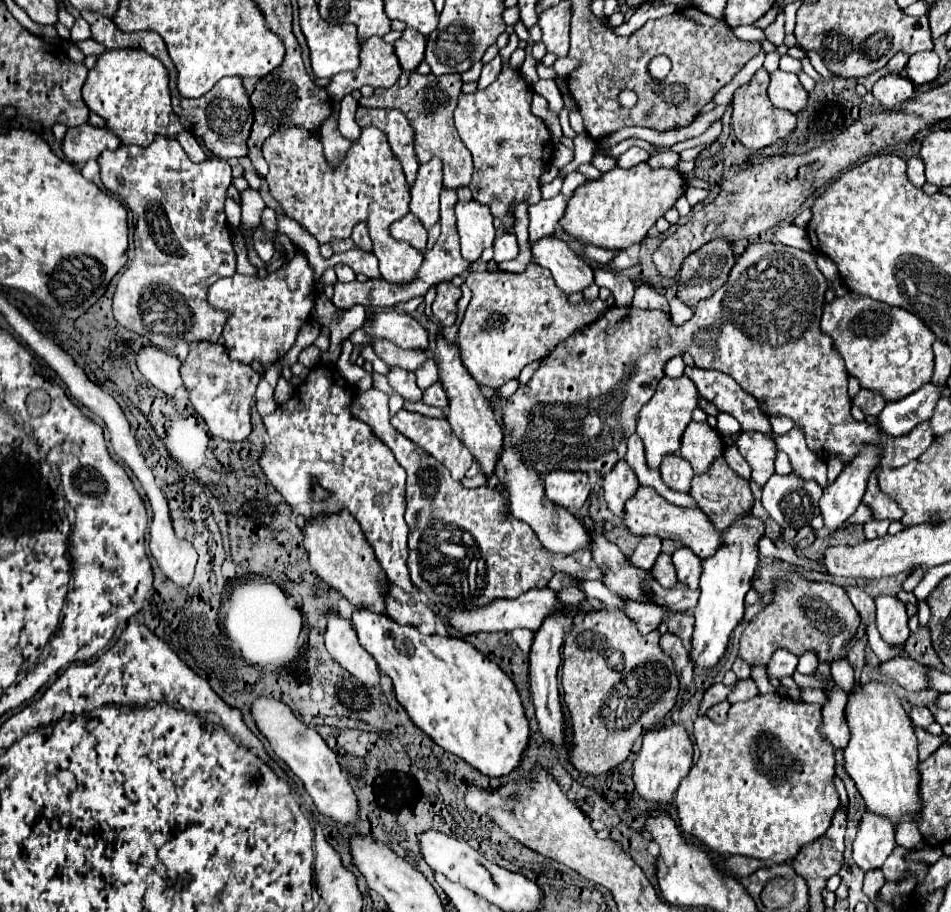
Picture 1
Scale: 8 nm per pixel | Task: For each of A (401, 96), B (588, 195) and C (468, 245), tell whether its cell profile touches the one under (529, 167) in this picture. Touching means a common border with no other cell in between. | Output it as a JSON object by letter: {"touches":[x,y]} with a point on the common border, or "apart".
{"A":{"touches":[462,140]},"B":"apart","C":{"touches":[485,206]}}

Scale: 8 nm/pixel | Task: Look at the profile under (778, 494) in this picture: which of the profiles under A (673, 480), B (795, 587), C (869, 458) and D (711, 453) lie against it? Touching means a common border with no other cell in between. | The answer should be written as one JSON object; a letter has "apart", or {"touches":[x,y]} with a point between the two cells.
{"A":"apart","B":"apart","C":{"touches":[818,502]},"D":"apart"}

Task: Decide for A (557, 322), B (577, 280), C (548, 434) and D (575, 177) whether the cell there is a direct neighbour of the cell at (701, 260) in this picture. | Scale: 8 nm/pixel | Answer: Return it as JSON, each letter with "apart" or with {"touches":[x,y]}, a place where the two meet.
{"A":"apart","B":"apart","C":{"touches":[720,286]},"D":"apart"}

